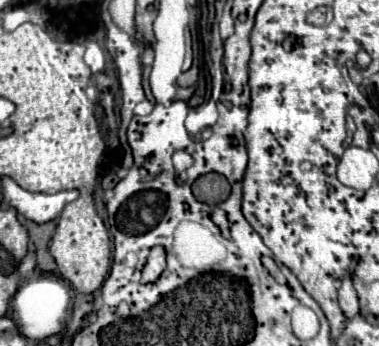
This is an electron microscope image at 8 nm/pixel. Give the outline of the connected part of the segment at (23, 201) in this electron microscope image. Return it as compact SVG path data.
M2 177L2 193L4 193L4 201L2 201L4 207L14 207L20 215L24 215L26 219L30 219L34 223L54 221L62 213L64 205L78 199L76 189L60 191L54 195L30 193L30 191L22 189L10 177Z

